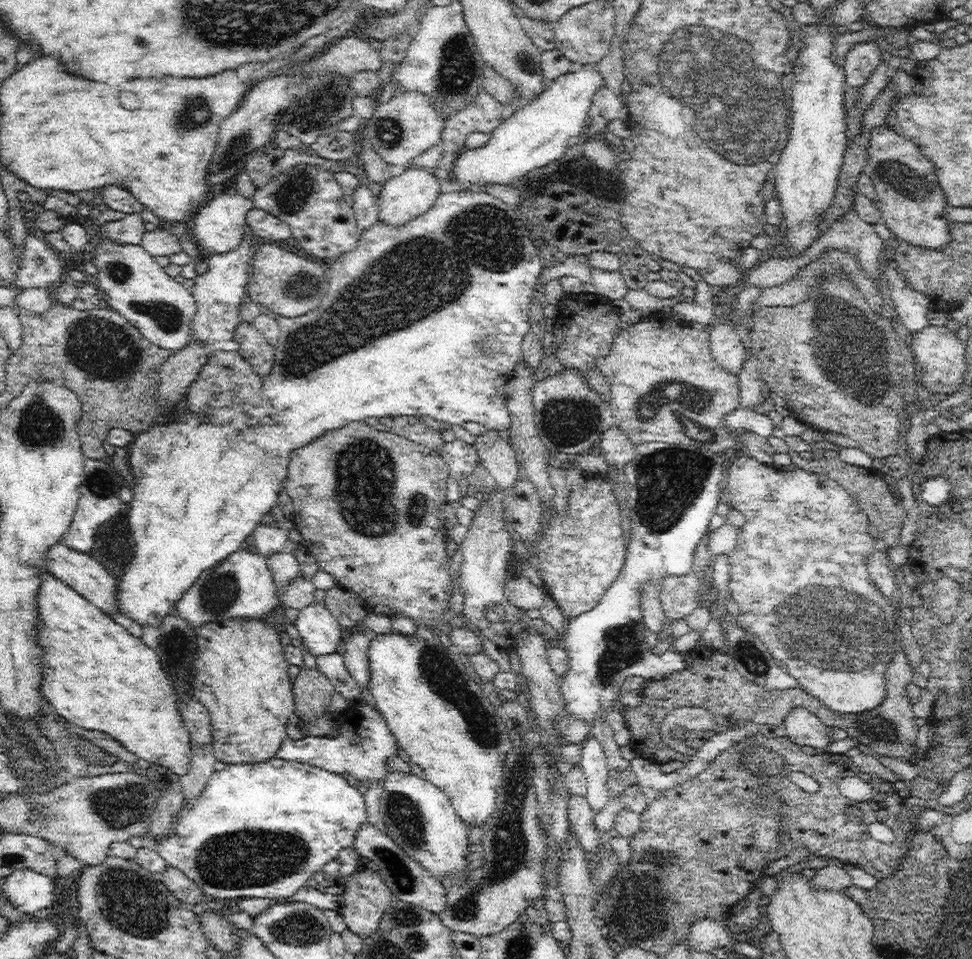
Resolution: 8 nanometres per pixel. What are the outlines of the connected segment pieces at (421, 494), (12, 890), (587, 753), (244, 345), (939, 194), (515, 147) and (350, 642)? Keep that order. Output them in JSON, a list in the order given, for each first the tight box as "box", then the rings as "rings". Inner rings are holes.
[{"box":[284,421,458,630],"rings":[[[354,421],[349,422],[344,426],[341,426],[336,430],[328,431],[326,432],[326,434],[323,434],[316,440],[311,440],[310,444],[306,444],[304,448],[294,449],[289,456],[288,471],[288,476],[286,476],[286,480],[284,480],[284,491],[289,495],[289,498],[292,499],[293,502],[292,518],[295,530],[301,534],[303,540],[301,542],[302,546],[304,546],[305,549],[310,552],[310,554],[313,554],[315,556],[314,559],[316,559],[316,562],[318,563],[319,570],[330,573],[335,579],[335,583],[337,586],[340,586],[352,592],[356,592],[356,594],[358,594],[363,600],[363,604],[365,605],[365,608],[368,609],[368,611],[374,611],[389,616],[393,614],[404,614],[410,617],[410,619],[414,620],[414,623],[416,623],[417,627],[419,627],[420,625],[425,625],[431,627],[432,630],[436,627],[438,623],[443,622],[440,619],[440,615],[446,610],[446,608],[448,608],[448,599],[452,597],[452,594],[454,594],[458,590],[458,588],[455,568],[456,563],[450,556],[448,556],[448,552],[446,552],[446,541],[448,537],[446,533],[448,529],[444,528],[442,522],[440,522],[440,520],[437,518],[440,512],[440,504],[446,502],[447,500],[447,483],[450,479],[450,467],[448,467],[448,464],[446,463],[446,461],[444,461],[444,458],[439,452],[436,452],[434,449],[426,448],[412,440],[408,440],[407,438],[404,438],[399,434],[388,432],[382,427],[373,427],[368,425],[364,421]]]},{"box":[1,869,55,916],"rings":[[[32,869],[12,872],[3,880],[1,890],[22,916],[50,907],[55,901],[54,878]]]},{"box":[580,736,611,812],"rings":[[[588,736],[582,745],[580,767],[587,778],[587,790],[584,795],[592,810],[600,812],[611,798],[607,786],[609,764],[602,745],[592,736]]]},{"box":[233,320,275,376],"rings":[[[241,320],[234,330],[233,339],[240,344],[239,353],[261,376],[268,376],[275,360],[273,347],[253,323]]]},{"box":[866,124,949,248],"rings":[[[887,124],[871,130],[868,145],[866,174],[872,179],[878,208],[887,227],[900,240],[918,248],[946,248],[949,234],[949,220],[944,216],[947,205],[945,194],[939,183],[935,166],[929,161],[912,141],[899,130]]]},{"box":[452,66,605,188],"rings":[[[578,66],[568,74],[555,78],[549,82],[549,87],[540,96],[537,96],[533,102],[522,105],[513,116],[510,116],[498,128],[495,128],[490,135],[490,139],[483,147],[466,148],[453,162],[454,178],[452,180],[462,186],[474,184],[474,186],[480,186],[480,188],[489,184],[510,184],[512,180],[524,176],[526,172],[530,172],[534,168],[542,168],[542,166],[562,158],[570,140],[579,136],[586,136],[593,96],[596,90],[602,88],[602,86],[605,86],[605,83],[600,72],[582,69]]]},{"box":[343,633,370,688],"rings":[[[352,633],[346,640],[346,651],[343,654],[347,671],[364,688],[367,688],[370,676],[368,647],[369,640],[363,633]]]}]

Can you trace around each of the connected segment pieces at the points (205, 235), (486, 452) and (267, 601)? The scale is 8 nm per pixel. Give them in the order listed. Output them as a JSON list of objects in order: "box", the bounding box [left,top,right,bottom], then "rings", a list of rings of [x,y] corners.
[{"box":[190,185,254,256],"rings":[[[228,185],[227,189],[219,188],[210,200],[200,206],[194,214],[194,228],[190,232],[192,240],[201,252],[208,253],[208,255],[218,256],[220,253],[239,248],[247,226],[247,212],[254,207],[252,200],[244,198],[235,187]]]},{"box":[474,430,522,492],"rings":[[[494,430],[476,435],[474,444],[481,464],[490,473],[490,480],[503,492],[515,487],[522,476],[522,470],[508,441],[500,438]]]},{"box":[176,549,281,626],"rings":[[[248,549],[236,550],[218,566],[208,570],[205,582],[195,583],[176,604],[180,618],[187,620],[191,626],[204,626],[208,622],[224,621],[228,618],[264,618],[269,615],[275,606],[281,603],[280,589],[276,587],[274,578],[267,565],[266,555],[252,553]]]}]

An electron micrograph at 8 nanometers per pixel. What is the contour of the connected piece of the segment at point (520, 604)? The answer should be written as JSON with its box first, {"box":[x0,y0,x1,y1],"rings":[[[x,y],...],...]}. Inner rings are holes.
{"box":[504,575,544,612],"rings":[[[517,575],[506,582],[506,590],[504,590],[508,600],[524,612],[532,610],[532,608],[539,609],[544,604],[543,589],[534,586],[527,577]]]}

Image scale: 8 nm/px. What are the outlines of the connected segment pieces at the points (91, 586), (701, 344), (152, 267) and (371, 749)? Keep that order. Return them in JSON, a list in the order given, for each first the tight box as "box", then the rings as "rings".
[{"box":[45,541,119,614],"rings":[[[63,541],[57,542],[46,553],[45,570],[51,572],[56,578],[62,580],[64,584],[70,586],[106,614],[119,612],[117,607],[119,584],[109,572],[104,570],[104,566],[98,560],[94,560],[90,556],[90,553],[78,552],[68,548],[68,545],[64,544]]]},{"box":[597,311,739,454],"rings":[[[670,311],[652,313],[649,318],[621,330],[613,340],[609,355],[600,358],[597,367],[609,380],[611,398],[608,405],[614,413],[615,425],[628,435],[634,445],[650,442],[699,444],[715,454],[724,454],[730,448],[739,447],[737,436],[723,421],[725,414],[739,407],[739,380],[714,360],[705,325],[676,320]]]},{"box":[88,241,197,350],"rings":[[[100,241],[96,243],[96,250],[88,259],[97,268],[99,289],[104,297],[108,298],[108,304],[118,311],[129,323],[150,341],[150,343],[168,350],[184,348],[191,340],[193,316],[197,306],[190,289],[184,288],[175,277],[169,276],[144,248],[139,244],[120,244],[114,241]]]},{"box":[275,700,399,787],"rings":[[[362,700],[358,704],[351,705],[344,715],[337,717],[336,721],[339,723],[336,736],[310,735],[299,740],[286,737],[275,756],[319,766],[340,776],[351,774],[368,787],[384,782],[389,770],[386,762],[390,756],[398,754],[399,746],[382,713]]]}]

